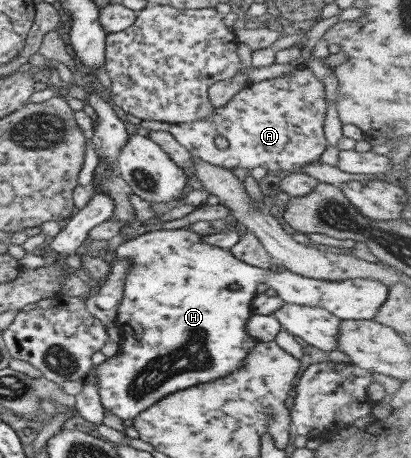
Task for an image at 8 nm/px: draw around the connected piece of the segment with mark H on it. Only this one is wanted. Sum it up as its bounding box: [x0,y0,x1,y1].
[91,227,388,420]

